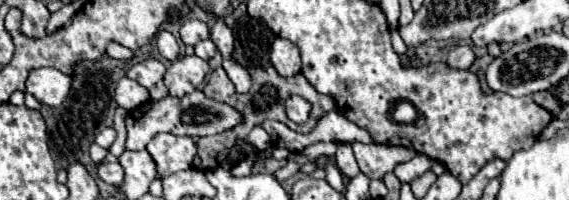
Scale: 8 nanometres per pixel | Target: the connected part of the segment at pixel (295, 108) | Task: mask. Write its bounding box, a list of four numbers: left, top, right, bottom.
[285,96,311,124]

